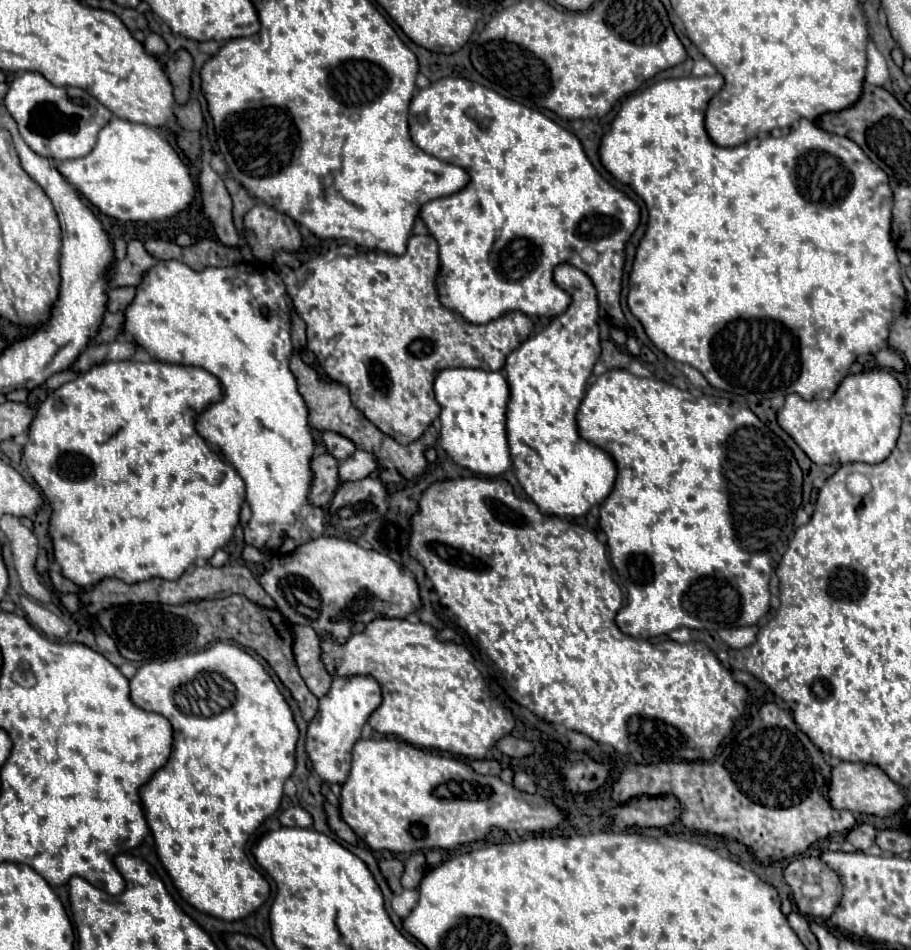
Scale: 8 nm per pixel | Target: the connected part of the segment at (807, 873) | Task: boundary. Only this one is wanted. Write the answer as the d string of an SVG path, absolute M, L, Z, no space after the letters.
M798 858L784 870L786 882L794 892L800 914L830 918L842 896L842 884L836 872L820 858Z

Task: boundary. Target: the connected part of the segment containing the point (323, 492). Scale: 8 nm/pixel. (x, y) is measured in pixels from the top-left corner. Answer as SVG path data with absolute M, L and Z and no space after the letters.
M320 454L318 458L312 460L312 472L314 472L314 480L312 480L312 504L316 506L328 506L336 488L340 486L340 478L338 478L338 460L332 454Z

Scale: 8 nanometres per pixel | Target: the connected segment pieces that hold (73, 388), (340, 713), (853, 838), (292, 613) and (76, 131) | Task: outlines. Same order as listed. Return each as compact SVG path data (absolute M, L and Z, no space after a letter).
M122 360L122 362L108 362L100 366L92 366L88 372L80 374L76 380L66 382L58 390L50 392L46 400L38 406L36 418L30 426L30 440L24 446L26 464L42 488L44 496L52 506L52 522L50 522L50 536L54 542L54 556L56 562L62 566L62 572L68 580L76 586L94 586L104 578L118 578L126 584L144 582L150 578L164 578L164 580L178 580L182 572L198 558L210 560L218 548L224 548L238 524L240 508L244 502L244 482L236 474L230 464L224 464L204 442L204 438L196 432L196 418L214 402L222 398L222 388L216 376L206 372L198 366L180 366L168 362L136 362L136 360Z
M334 676L332 686L324 698L320 698L318 712L308 726L306 752L312 760L314 772L326 784L344 784L350 772L352 748L360 740L362 726L370 714L382 704L382 688L372 676Z
M860 824L860 826L856 826L850 834L848 834L848 838L846 838L850 844L854 844L858 850L866 850L866 848L870 848L872 844L874 844L874 840L876 840L876 828L872 826L872 824Z
M324 536L320 540L312 540L304 544L304 548L298 548L288 556L272 556L272 566L260 576L260 582L262 588L278 604L278 610L290 622L310 626L318 634L318 638L332 634L332 638L340 644L344 644L354 630L366 626L376 618L406 618L422 606L416 578L408 568L404 568L402 564L394 562L392 558L376 550L366 550L356 542L336 536Z
M22 72L16 76L4 98L4 106L18 122L18 130L24 142L36 154L60 162L86 156L94 148L100 128L104 128L104 124L108 124L112 118L112 112L82 88L52 86L38 72Z

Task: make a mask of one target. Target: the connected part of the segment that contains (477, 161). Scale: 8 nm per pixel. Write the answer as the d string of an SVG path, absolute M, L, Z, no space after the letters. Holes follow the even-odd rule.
M442 78L438 82L434 82L432 86L420 90L414 98L412 98L412 104L410 104L410 136L412 140L428 154L444 160L444 162L450 162L450 164L456 164L460 168L464 168L468 174L470 174L470 182L464 190L452 194L452 196L444 196L444 198L436 198L436 200L430 200L422 212L420 212L420 218L426 222L430 234L436 238L438 242L438 248L440 248L440 274L438 274L438 280L436 280L436 286L438 286L438 294L440 294L440 300L444 306L448 306L450 310L456 310L460 312L468 322L472 324L486 324L486 322L492 322L496 318L500 318L502 314L506 312L512 312L512 310L520 310L528 316L558 316L562 314L568 304L570 304L570 296L554 282L552 278L552 272L558 264L574 264L578 266L580 270L584 270L596 290L598 290L598 300L600 300L600 308L604 310L606 318L608 318L608 324L610 326L620 326L624 324L624 314L622 314L622 308L620 308L620 292L622 292L622 274L624 274L624 260L626 260L626 254L624 254L624 248L626 248L626 242L630 240L630 236L634 234L634 230L638 228L640 224L640 208L634 200L630 200L624 192L616 190L614 186L610 186L600 174L598 170L592 166L592 162L588 160L580 140L564 130L562 126L558 126L556 122L552 122L548 116L544 116L542 112L538 110L530 110L528 106L524 104L518 104L510 98L504 98L500 96L498 92L482 86L482 84L476 84L476 82L470 82L466 78ZM584 246L592 246L600 258L596 264L584 264L580 260L580 250Z

